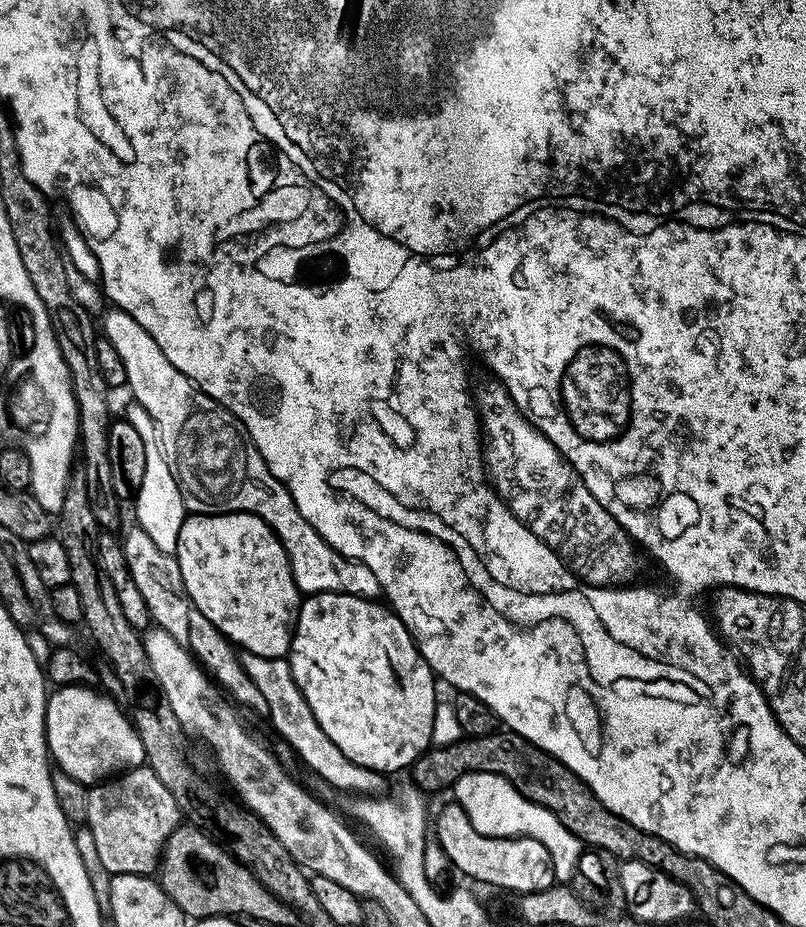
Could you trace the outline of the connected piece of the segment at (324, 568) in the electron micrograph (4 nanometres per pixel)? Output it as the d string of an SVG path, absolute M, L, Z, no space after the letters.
M270 508L264 520L282 542L292 567L292 577L301 593L341 592L360 596L363 600L376 600L381 595L380 583L378 578L374 578L374 570L356 560L345 560L339 556L314 530L314 526L306 522L306 518L298 518L292 526L286 526L286 522Z

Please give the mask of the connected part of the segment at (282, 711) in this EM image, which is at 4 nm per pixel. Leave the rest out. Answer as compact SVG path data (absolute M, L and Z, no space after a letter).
M249 654L241 657L243 668L254 681L266 699L269 709L268 720L271 721L277 734L282 736L301 760L320 778L334 788L352 790L354 794L376 794L384 784L385 777L369 768L358 766L350 761L330 740L325 731L318 726L313 711L305 696L294 682L293 672L285 657L266 659L258 655Z

